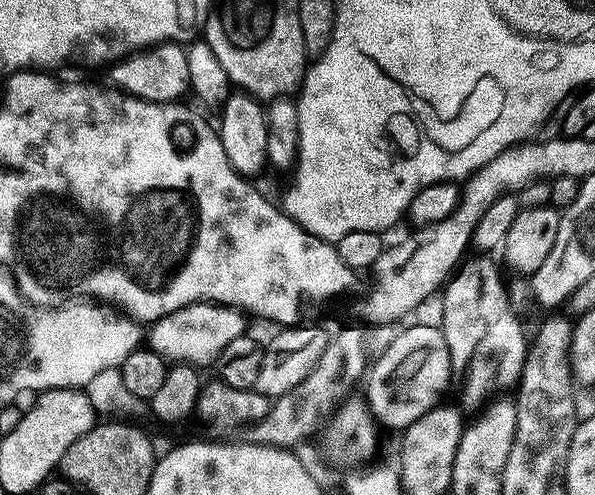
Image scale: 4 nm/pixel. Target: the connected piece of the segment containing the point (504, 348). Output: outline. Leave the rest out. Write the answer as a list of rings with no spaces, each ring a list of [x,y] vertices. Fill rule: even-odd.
[[[466,258],[446,282],[439,326],[445,334],[450,356],[457,357],[461,350],[469,351],[463,399],[481,409],[491,397],[504,392],[501,391],[504,387],[518,386],[525,367],[527,341],[525,343],[525,333],[517,321],[518,314],[509,302],[506,282],[501,281],[496,265],[489,260],[492,258],[477,258],[481,259]]]

